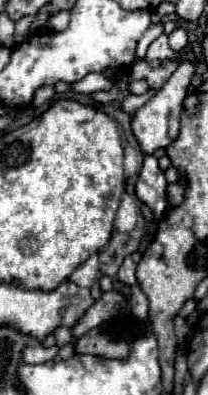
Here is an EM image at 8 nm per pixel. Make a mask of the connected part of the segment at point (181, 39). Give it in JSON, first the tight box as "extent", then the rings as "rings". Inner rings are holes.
{"extent":[168,31,188,53],"rings":[[[172,31],[172,33],[168,35],[168,39],[170,39],[172,51],[176,51],[176,53],[180,53],[180,51],[186,47],[186,43],[188,43],[186,31]]]}

